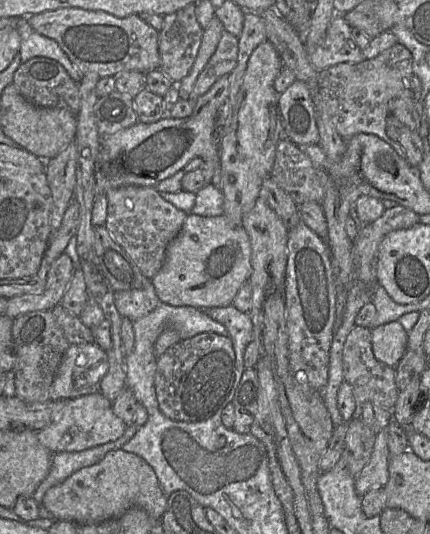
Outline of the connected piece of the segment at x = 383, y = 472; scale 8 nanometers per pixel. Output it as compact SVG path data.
M388 427L377 434L369 462L355 478L355 490L361 497L370 489L384 487L388 483L391 456L387 440Z

